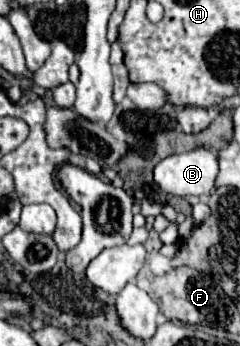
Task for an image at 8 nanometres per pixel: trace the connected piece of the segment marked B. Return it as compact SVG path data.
M196 148L184 154L172 154L154 168L154 182L160 190L188 198L206 196L214 188L218 174L218 154L206 148Z

